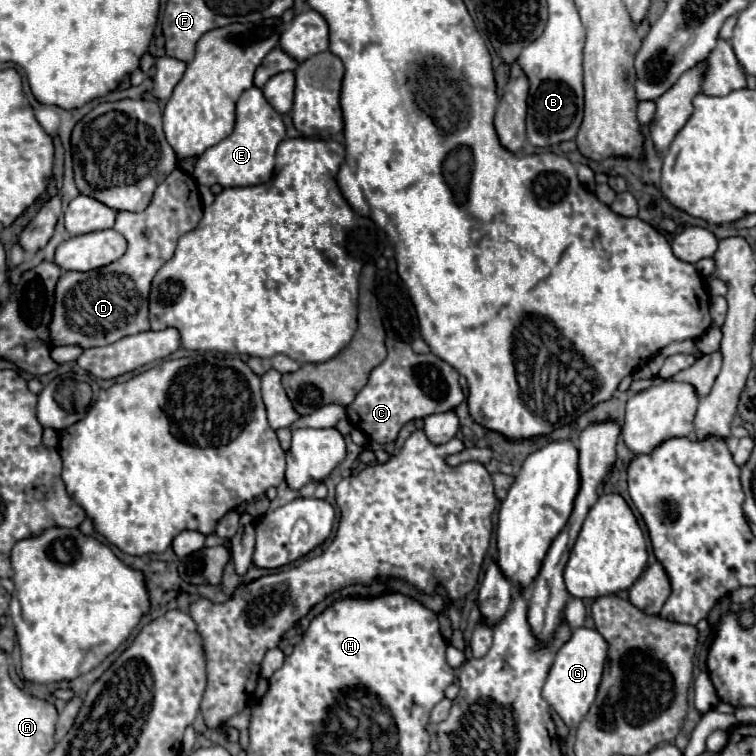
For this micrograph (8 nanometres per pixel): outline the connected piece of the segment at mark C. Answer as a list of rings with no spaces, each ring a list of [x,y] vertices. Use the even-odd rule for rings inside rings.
[[[388,339],[386,347],[388,357],[370,373],[366,387],[346,407],[350,423],[380,445],[394,443],[404,423],[412,419],[424,419],[434,413],[454,411],[464,401],[464,393],[458,383],[458,371],[450,363],[434,353],[418,355],[404,341]]]

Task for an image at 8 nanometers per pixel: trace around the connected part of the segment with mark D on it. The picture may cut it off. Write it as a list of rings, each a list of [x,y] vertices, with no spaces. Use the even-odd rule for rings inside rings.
[[[176,167],[154,191],[154,197],[150,201],[150,205],[140,211],[140,213],[130,213],[130,211],[118,211],[116,215],[116,223],[114,229],[128,241],[128,249],[126,253],[100,269],[94,271],[86,271],[86,273],[74,273],[68,271],[62,275],[62,279],[58,281],[56,287],[56,303],[54,303],[54,319],[50,323],[50,333],[54,335],[54,345],[80,345],[84,349],[88,347],[102,347],[102,345],[110,345],[116,343],[122,337],[128,335],[136,335],[146,331],[148,325],[148,293],[150,293],[150,283],[156,275],[156,271],[174,255],[176,243],[178,239],[186,233],[192,231],[198,221],[202,219],[202,201],[200,201],[200,193],[198,193],[198,185],[196,179],[182,171],[180,167]]]

